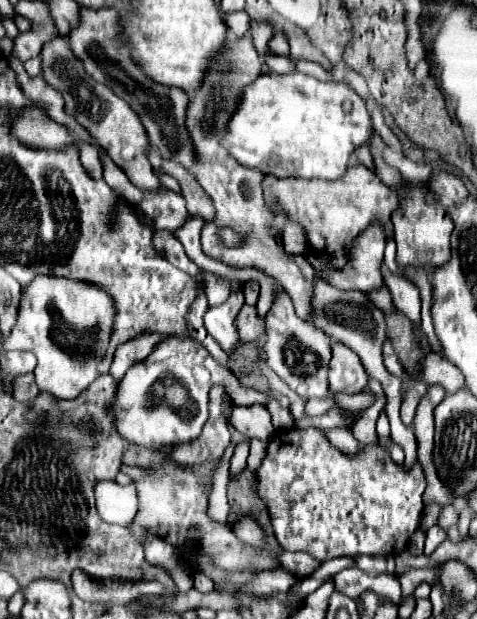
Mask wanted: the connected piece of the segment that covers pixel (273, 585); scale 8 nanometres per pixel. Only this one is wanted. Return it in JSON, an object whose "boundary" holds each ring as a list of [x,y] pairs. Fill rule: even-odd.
{"boundary":[[[278,568],[278,570],[258,572],[252,582],[240,586],[238,590],[252,592],[254,596],[264,596],[270,592],[288,592],[296,582],[298,582],[298,576],[294,576],[284,568]]]}

